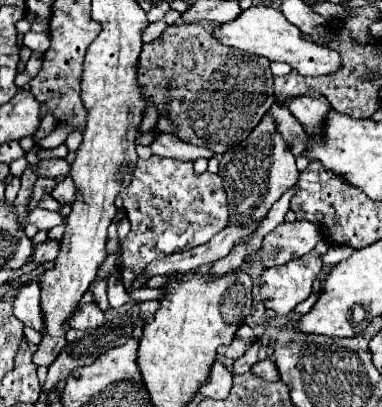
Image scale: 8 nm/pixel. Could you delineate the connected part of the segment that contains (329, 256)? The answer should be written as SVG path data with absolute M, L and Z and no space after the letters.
M330 247L330 249L322 255L322 261L324 261L326 267L334 267L338 261L348 259L352 253L354 253L354 249L350 249L350 247Z

